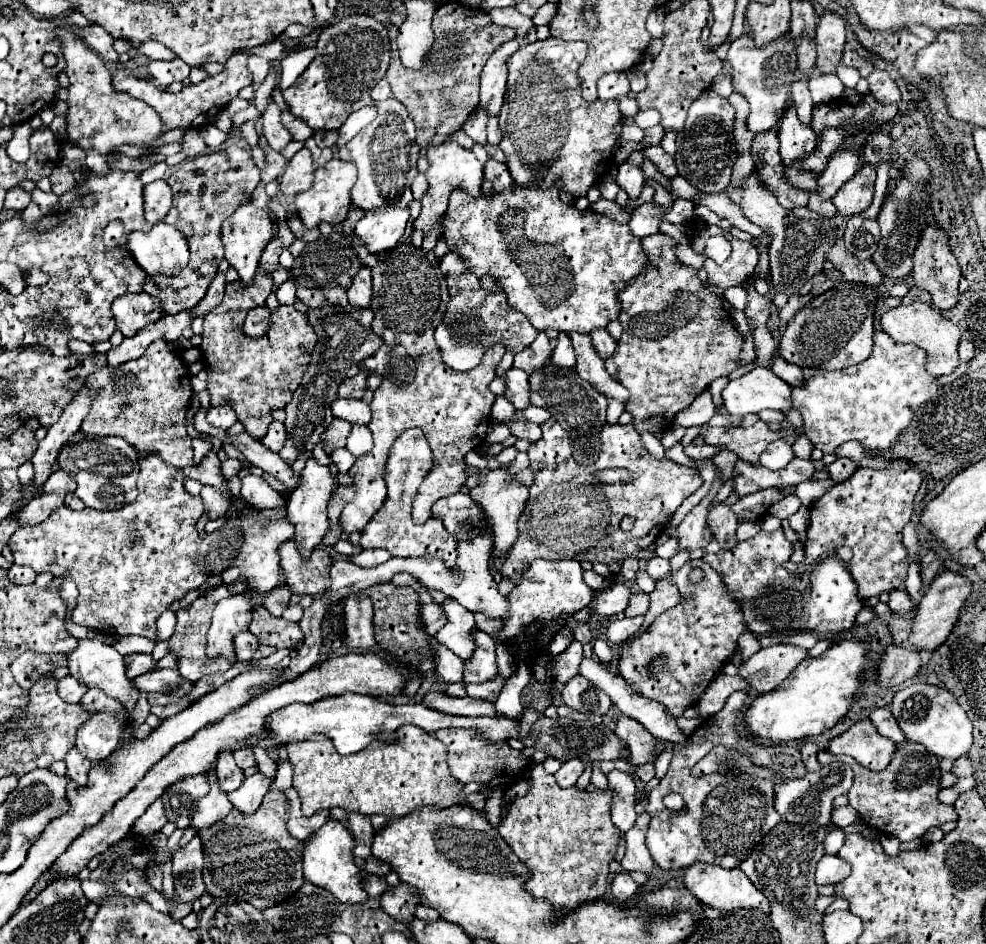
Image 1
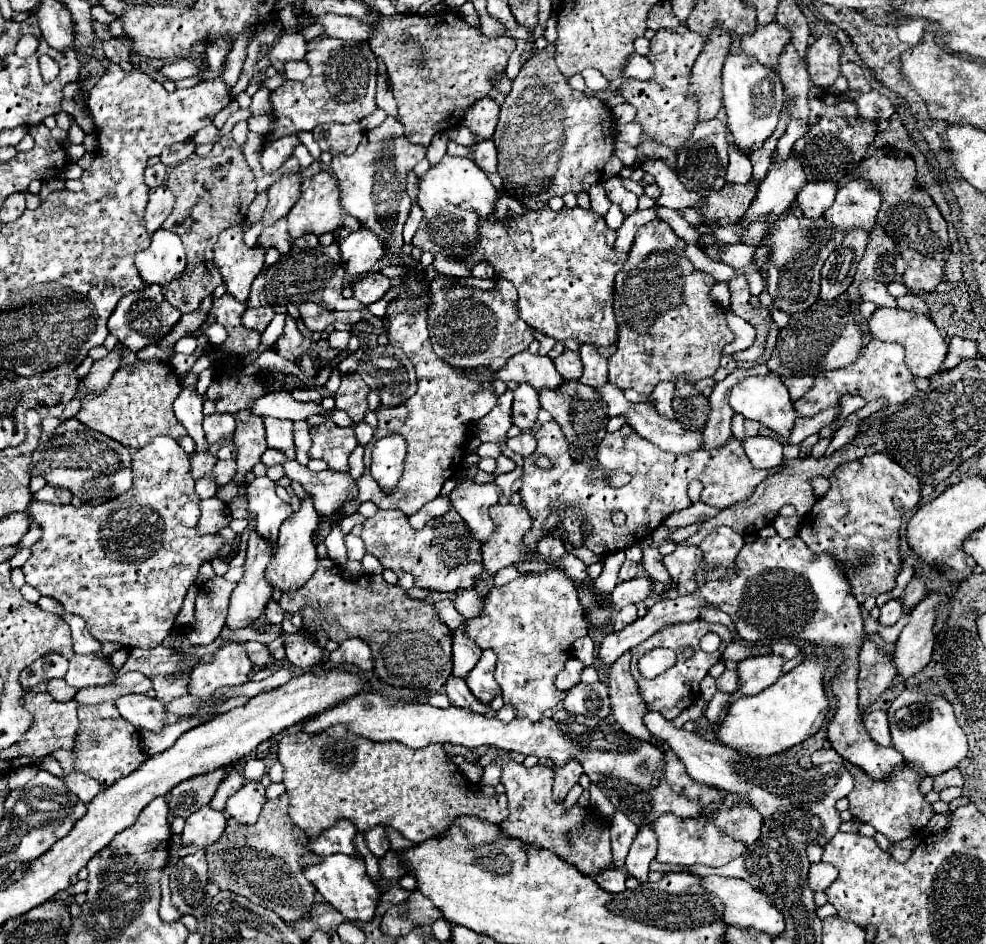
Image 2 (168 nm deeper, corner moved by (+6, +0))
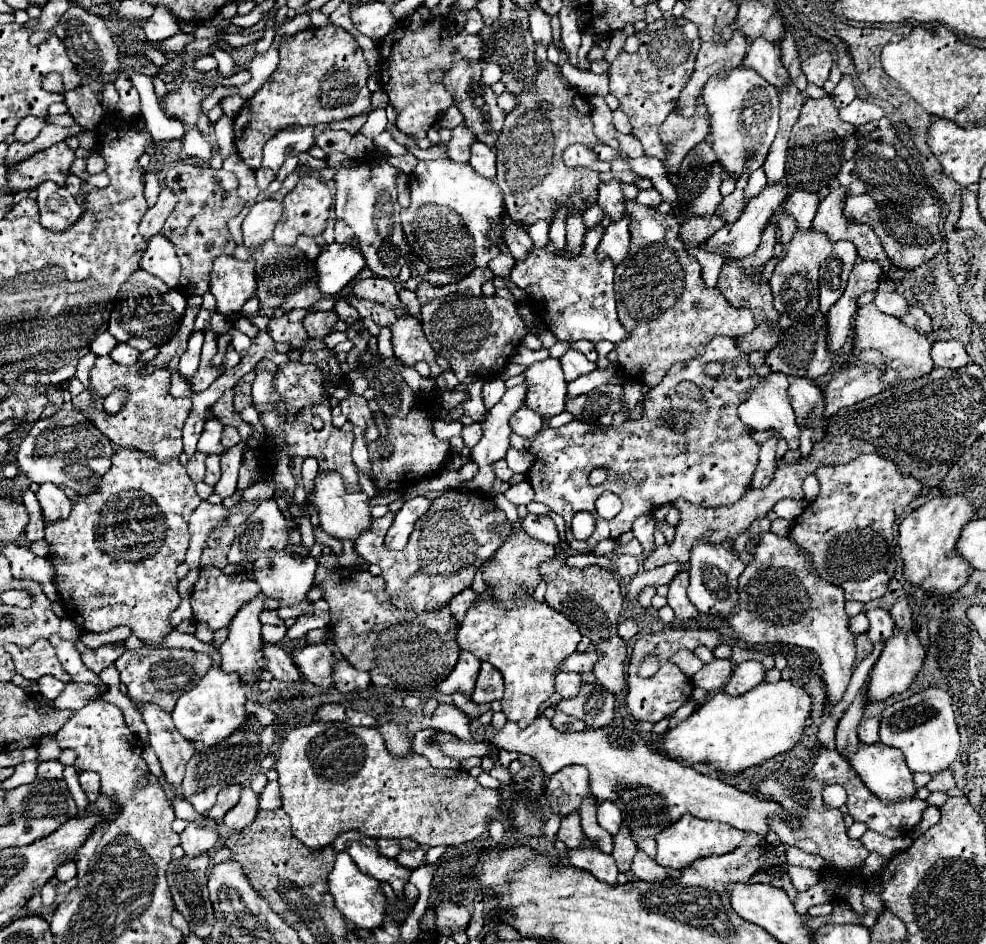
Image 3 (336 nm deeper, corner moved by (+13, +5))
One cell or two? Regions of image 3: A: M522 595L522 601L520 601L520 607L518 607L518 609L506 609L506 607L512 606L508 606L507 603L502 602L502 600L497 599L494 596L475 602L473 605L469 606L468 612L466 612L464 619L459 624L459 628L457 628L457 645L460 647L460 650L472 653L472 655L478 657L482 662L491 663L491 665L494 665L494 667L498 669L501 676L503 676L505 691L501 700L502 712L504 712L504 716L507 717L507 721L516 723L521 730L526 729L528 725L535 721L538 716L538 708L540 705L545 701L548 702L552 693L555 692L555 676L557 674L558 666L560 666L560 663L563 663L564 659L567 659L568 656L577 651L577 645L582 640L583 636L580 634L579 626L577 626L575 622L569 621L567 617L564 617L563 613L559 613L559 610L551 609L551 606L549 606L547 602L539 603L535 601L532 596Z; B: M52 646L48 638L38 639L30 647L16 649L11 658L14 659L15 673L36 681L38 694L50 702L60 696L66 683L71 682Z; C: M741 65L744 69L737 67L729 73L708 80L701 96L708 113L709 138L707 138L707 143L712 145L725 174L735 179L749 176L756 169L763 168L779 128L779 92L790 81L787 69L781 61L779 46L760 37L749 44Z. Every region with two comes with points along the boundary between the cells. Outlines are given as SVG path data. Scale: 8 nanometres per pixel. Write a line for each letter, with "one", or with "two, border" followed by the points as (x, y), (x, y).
A: one
B: two, border (37, 682), (44, 674), (51, 674), (65, 683)
C: two, border (744, 68), (753, 69), (779, 91)

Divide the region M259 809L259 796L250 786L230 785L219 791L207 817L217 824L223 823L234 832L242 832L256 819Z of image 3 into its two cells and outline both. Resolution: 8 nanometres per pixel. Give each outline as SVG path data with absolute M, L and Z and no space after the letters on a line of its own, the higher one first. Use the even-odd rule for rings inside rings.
M241 785L225 786L225 789L219 791L216 802L212 809L209 809L207 817L210 817L210 819L216 821L217 824L220 824L228 811L238 804L241 789Z
M250 786L244 787L238 804L228 811L221 823L234 832L242 832L256 819L259 809L259 796L256 796Z

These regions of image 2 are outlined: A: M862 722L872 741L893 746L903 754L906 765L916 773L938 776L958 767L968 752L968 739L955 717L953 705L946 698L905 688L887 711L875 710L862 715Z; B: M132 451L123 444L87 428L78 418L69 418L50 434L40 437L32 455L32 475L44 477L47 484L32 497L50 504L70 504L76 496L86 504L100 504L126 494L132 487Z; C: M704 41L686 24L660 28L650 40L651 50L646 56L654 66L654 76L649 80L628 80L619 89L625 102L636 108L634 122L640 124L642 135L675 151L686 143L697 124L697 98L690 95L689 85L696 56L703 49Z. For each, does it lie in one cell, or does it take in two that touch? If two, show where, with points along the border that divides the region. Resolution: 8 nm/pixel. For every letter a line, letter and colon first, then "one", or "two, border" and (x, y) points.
A: two, border (886, 711), (888, 728), (892, 744)
B: two, border (46, 484), (67, 488), (73, 495)
C: one

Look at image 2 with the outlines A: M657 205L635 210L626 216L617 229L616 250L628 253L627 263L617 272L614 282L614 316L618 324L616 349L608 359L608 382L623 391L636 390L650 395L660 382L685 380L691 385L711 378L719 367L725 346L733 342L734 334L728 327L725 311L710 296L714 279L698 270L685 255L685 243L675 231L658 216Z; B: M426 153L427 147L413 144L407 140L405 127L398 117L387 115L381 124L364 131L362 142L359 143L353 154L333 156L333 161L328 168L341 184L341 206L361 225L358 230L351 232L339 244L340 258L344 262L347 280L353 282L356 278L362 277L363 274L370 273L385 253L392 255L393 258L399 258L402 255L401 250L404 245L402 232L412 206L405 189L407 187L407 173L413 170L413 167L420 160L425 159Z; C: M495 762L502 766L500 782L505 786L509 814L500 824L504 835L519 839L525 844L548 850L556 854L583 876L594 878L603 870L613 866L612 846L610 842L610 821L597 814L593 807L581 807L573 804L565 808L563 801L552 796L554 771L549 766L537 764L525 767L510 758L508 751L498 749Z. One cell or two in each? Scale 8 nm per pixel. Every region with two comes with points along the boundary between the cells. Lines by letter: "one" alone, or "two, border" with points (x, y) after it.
A: two, border (659, 219), (648, 221), (634, 235), (629, 252)
B: two, border (361, 226), (371, 229), (378, 236), (386, 252)
C: one

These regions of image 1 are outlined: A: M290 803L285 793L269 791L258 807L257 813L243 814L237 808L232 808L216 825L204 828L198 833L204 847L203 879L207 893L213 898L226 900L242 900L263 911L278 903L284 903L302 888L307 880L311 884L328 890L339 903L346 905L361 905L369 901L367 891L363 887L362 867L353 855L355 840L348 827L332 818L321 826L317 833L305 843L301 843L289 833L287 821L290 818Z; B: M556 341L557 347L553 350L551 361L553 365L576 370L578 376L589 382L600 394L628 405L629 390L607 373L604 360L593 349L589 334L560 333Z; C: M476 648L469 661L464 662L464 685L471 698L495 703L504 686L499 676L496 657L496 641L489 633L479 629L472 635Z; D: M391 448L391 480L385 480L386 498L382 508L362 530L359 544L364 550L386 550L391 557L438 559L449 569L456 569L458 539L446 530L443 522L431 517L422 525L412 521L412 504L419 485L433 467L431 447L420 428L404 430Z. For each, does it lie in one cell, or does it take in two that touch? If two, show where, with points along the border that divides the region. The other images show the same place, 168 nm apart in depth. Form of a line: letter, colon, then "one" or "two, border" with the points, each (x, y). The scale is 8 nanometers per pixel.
A: two, border (304, 843), (301, 868), (305, 880)
B: two, border (569, 335), (568, 337), (575, 355), (574, 368)
C: two, border (499, 676), (488, 681), (468, 683), (466, 685)
D: one

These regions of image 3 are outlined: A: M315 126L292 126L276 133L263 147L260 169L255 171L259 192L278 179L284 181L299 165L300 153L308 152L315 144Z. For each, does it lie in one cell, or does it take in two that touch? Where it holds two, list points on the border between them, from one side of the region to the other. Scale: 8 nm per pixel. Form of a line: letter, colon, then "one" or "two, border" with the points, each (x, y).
A: two, border (296, 156), (290, 155), (282, 163), (278, 170), (277, 178)

